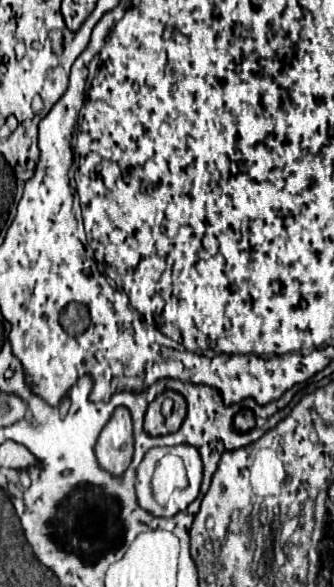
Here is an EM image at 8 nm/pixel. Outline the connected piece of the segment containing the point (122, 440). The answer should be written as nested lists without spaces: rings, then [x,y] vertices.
[[[118,406],[98,436],[96,456],[104,470],[120,476],[132,462],[132,450],[132,416],[126,406]]]

